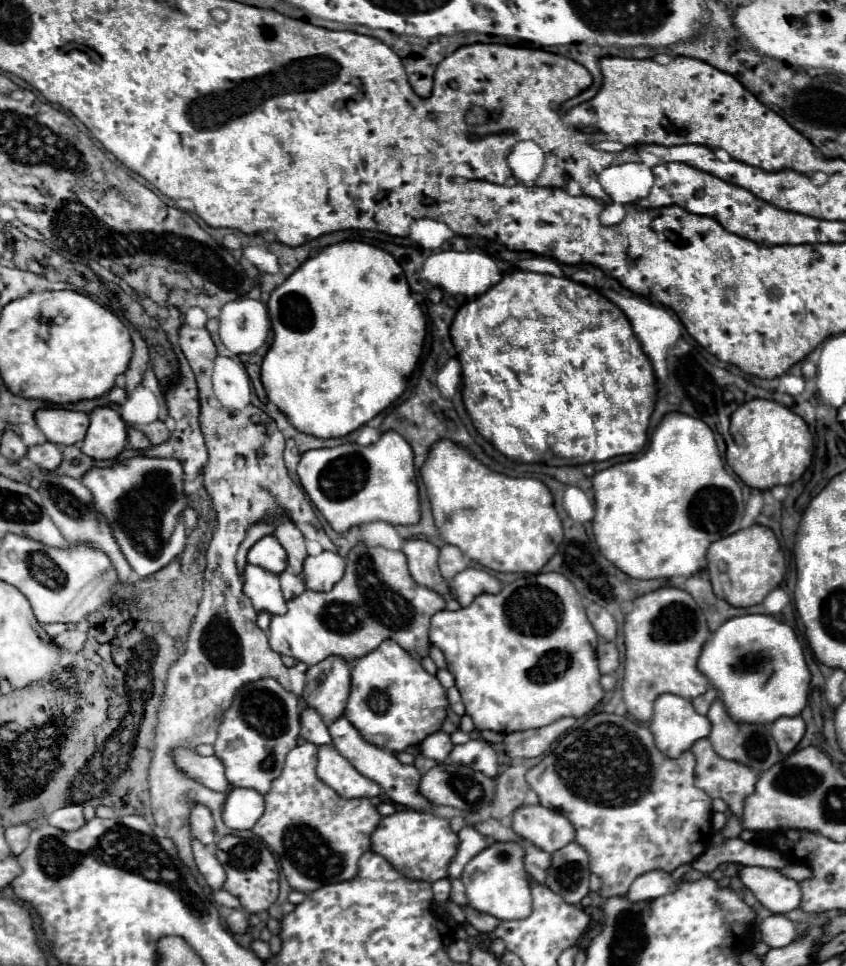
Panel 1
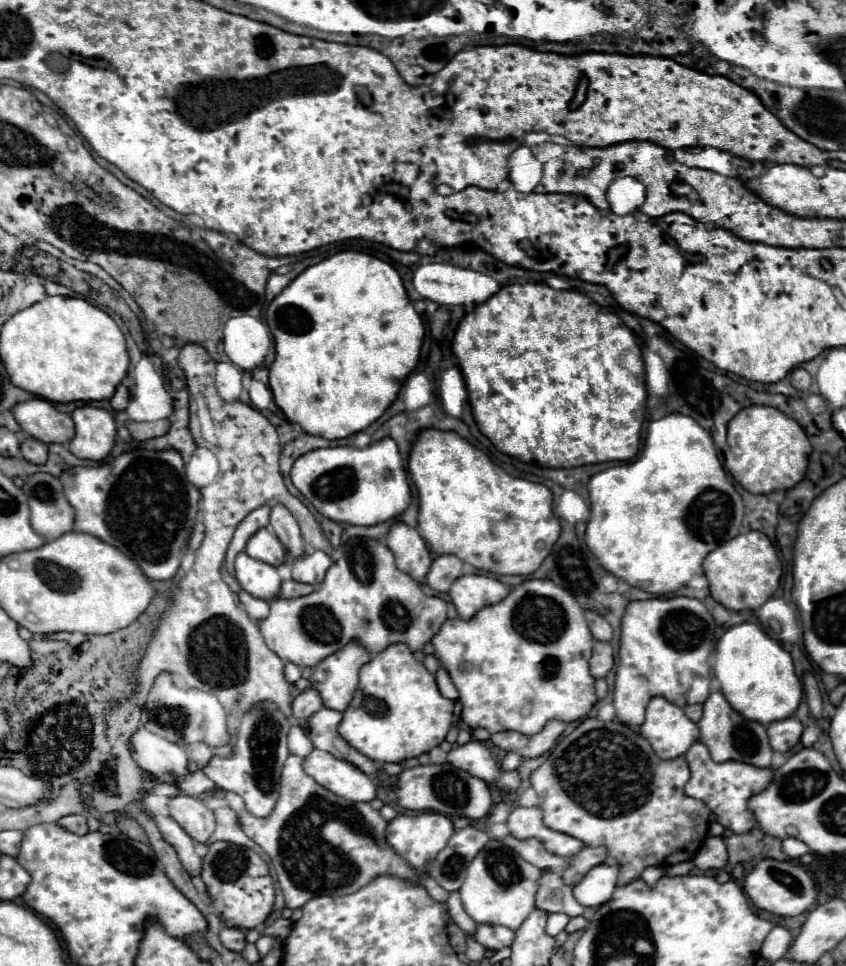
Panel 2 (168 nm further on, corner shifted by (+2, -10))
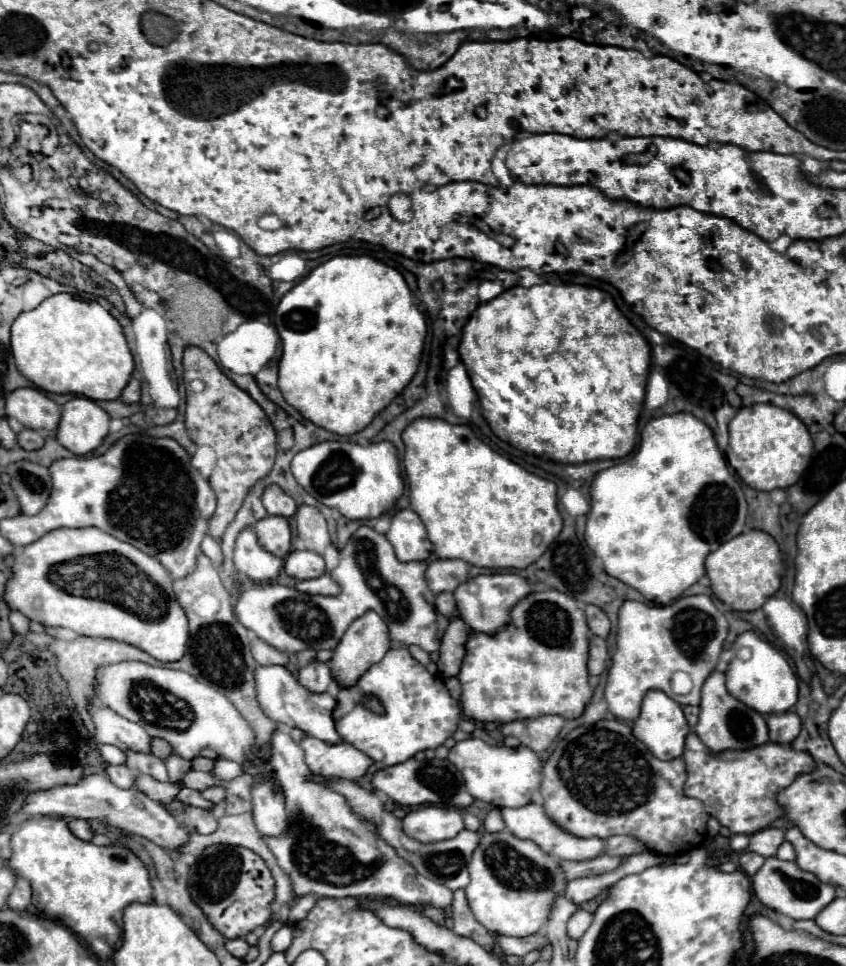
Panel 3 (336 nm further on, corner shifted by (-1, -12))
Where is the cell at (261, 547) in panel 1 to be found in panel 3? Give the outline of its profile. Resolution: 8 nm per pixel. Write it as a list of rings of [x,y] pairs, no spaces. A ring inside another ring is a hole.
[[[266,516],[254,528],[256,528],[260,544],[268,552],[280,558],[284,558],[290,552],[292,534],[290,534],[290,524],[284,516]]]

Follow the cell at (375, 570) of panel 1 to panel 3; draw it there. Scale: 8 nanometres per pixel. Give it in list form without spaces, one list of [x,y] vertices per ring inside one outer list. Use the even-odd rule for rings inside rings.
[[[360,526],[350,542],[340,550],[340,564],[330,572],[332,578],[342,586],[342,592],[338,596],[310,596],[304,594],[296,588],[282,586],[282,584],[256,584],[250,580],[240,578],[238,580],[238,596],[236,596],[236,606],[234,614],[244,624],[248,630],[252,630],[258,638],[268,642],[280,652],[292,654],[300,652],[304,648],[314,648],[314,650],[334,650],[342,638],[342,634],[348,630],[352,620],[358,616],[364,616],[368,610],[374,610],[390,628],[390,638],[392,642],[402,642],[406,646],[418,644],[426,652],[434,652],[440,646],[440,640],[444,636],[444,630],[448,626],[448,618],[442,616],[436,606],[434,606],[434,594],[428,590],[428,584],[424,580],[424,570],[426,562],[400,562],[392,550],[392,544],[386,540],[384,534],[378,534],[370,526]]]

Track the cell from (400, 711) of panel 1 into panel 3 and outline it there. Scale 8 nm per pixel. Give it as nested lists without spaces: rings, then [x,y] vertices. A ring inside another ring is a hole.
[[[392,648],[386,652],[386,656],[378,664],[372,664],[358,678],[358,682],[352,688],[338,690],[336,710],[332,712],[332,718],[334,718],[338,734],[348,744],[362,750],[374,762],[394,766],[394,764],[406,762],[416,752],[430,750],[430,748],[434,750],[440,744],[444,744],[444,740],[448,736],[452,736],[454,730],[458,728],[458,722],[462,718],[462,710],[460,710],[460,704],[450,696],[444,682],[438,676],[430,674],[420,662],[416,662],[410,656],[408,648]]]

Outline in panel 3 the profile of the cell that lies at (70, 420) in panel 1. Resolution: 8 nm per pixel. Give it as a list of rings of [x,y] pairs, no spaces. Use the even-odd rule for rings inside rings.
[[[16,388],[14,392],[10,392],[6,396],[6,416],[16,418],[22,426],[32,428],[32,430],[40,430],[40,428],[48,428],[54,430],[60,422],[60,406],[56,402],[52,402],[42,390],[38,388]]]

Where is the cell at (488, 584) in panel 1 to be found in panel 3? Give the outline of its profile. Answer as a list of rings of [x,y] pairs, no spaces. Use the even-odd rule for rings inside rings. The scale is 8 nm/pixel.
[[[502,572],[502,574],[480,574],[480,576],[474,576],[474,578],[466,580],[464,584],[460,584],[454,590],[454,596],[456,596],[456,602],[458,602],[460,618],[474,632],[498,634],[500,630],[504,630],[504,626],[508,626],[508,614],[510,614],[512,606],[516,606],[516,602],[526,598],[530,592],[532,592],[532,584],[526,578],[522,578],[518,574]]]

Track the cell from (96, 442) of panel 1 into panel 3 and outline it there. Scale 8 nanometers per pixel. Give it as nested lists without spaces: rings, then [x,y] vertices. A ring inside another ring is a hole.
[[[74,396],[62,406],[62,416],[54,434],[64,448],[82,456],[100,446],[108,434],[108,424],[110,416],[94,400]]]

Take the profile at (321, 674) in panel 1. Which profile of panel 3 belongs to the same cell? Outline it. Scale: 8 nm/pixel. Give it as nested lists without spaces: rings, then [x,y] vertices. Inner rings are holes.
[[[366,612],[364,616],[356,618],[350,628],[344,632],[344,638],[334,650],[334,656],[330,660],[330,670],[338,686],[354,686],[356,680],[376,662],[384,658],[384,654],[392,648],[392,640],[388,638],[388,626],[376,612]]]

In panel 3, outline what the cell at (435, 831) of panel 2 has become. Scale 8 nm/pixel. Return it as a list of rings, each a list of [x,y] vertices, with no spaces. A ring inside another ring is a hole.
[[[422,806],[404,816],[404,830],[420,842],[440,842],[454,838],[464,830],[464,818],[458,808]]]

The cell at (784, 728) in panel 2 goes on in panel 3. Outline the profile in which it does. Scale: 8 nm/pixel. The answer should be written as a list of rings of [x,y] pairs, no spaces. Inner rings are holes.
[[[788,710],[784,714],[770,714],[768,716],[768,732],[770,740],[776,744],[790,744],[800,734],[800,718],[796,712]]]

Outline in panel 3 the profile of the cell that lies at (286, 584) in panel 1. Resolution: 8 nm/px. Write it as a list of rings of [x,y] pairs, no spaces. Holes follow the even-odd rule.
[[[326,572],[320,578],[314,580],[302,580],[296,584],[296,590],[306,594],[322,594],[322,596],[336,596],[340,592],[340,584],[332,580],[332,576]]]

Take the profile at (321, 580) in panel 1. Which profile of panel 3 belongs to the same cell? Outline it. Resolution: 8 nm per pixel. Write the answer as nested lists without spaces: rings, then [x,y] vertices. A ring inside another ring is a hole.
[[[292,550],[284,560],[284,572],[296,580],[318,578],[326,572],[324,558],[316,552],[310,552],[310,550],[302,550],[302,552]]]

